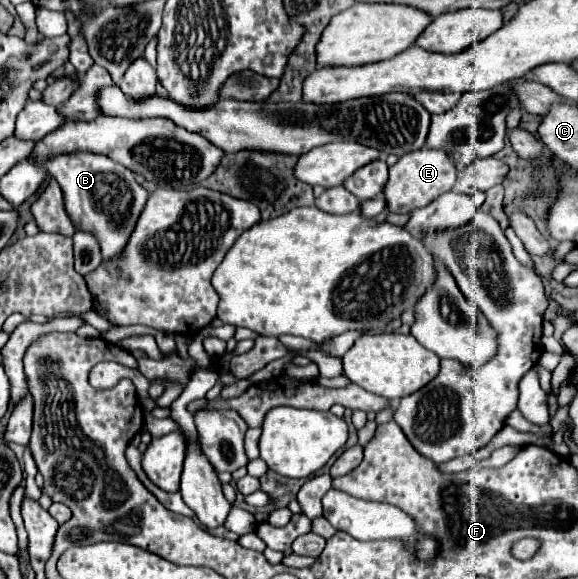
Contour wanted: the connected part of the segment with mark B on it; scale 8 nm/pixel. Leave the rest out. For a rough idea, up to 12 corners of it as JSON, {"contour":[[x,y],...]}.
{"contour":[[103,154],[49,156],[75,228],[119,254],[149,192]]}

